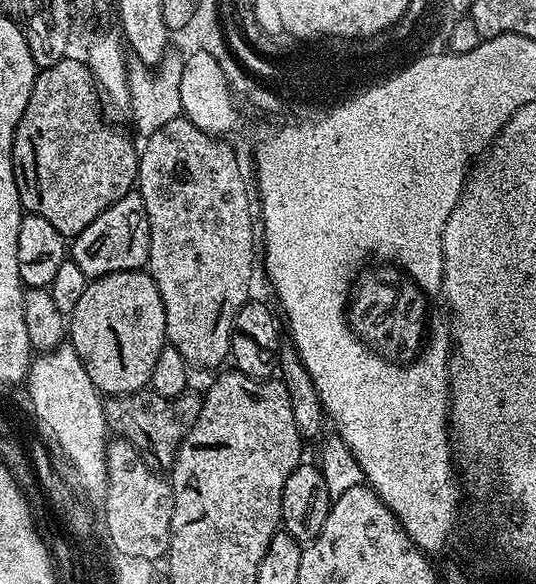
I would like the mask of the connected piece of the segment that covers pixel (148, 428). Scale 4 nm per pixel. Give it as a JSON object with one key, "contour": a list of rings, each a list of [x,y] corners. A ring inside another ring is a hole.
{"contour":[[[143,391],[107,396],[102,406],[106,424],[117,436],[131,441],[151,465],[169,467],[173,465],[174,458],[178,455],[180,443],[200,415],[202,399],[201,392],[187,391],[178,397],[165,397],[153,391]]]}

